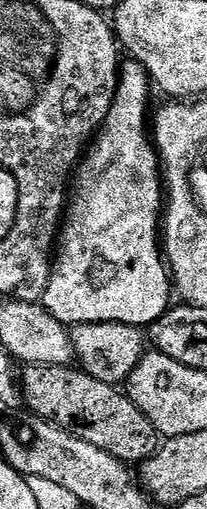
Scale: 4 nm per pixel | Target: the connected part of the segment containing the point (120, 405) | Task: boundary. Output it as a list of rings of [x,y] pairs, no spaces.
[[[42,363],[26,366],[24,370],[23,399],[33,409],[34,416],[48,419],[50,423],[83,437],[83,441],[91,441],[91,445],[99,445],[99,449],[130,465],[140,465],[157,454],[159,432],[156,425],[120,386],[99,381],[73,365],[56,367]]]

